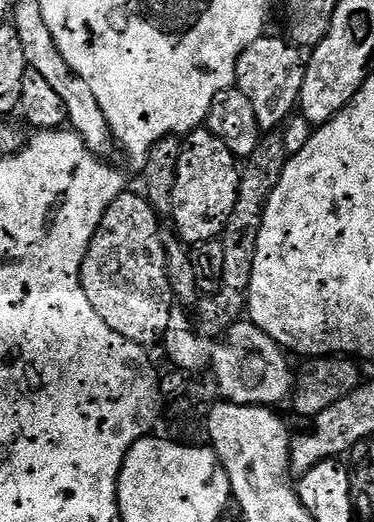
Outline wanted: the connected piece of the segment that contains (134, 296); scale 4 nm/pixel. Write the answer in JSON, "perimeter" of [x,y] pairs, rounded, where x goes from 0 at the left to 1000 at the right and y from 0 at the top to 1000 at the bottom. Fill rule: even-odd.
{"perimeter":[[[337,364],[297,387],[297,395],[275,410],[275,425],[259,435],[259,446],[238,466],[227,500],[217,511],[217,546],[233,563],[233,579],[318,640],[342,651],[364,651],[369,659],[406,661],[409,649],[428,646],[455,626],[452,611],[463,605],[468,569],[452,538],[452,517],[441,510],[444,462],[430,462],[430,429],[414,400],[385,374],[364,375],[353,364]]]}

